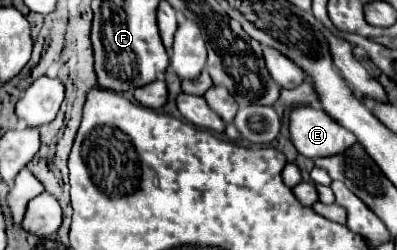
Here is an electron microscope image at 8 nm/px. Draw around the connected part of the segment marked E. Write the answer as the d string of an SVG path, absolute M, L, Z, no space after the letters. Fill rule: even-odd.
M298 106L290 114L290 136L306 158L344 154L356 144L356 136L336 124L328 114L310 106Z

